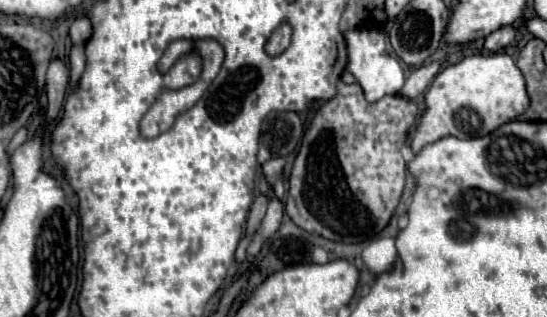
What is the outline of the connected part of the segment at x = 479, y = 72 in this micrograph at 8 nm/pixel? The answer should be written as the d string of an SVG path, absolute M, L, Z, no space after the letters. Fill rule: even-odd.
M505 53L469 55L445 67L425 93L425 111L413 133L413 153L443 137L481 137L513 121L529 107L525 79L515 61Z

